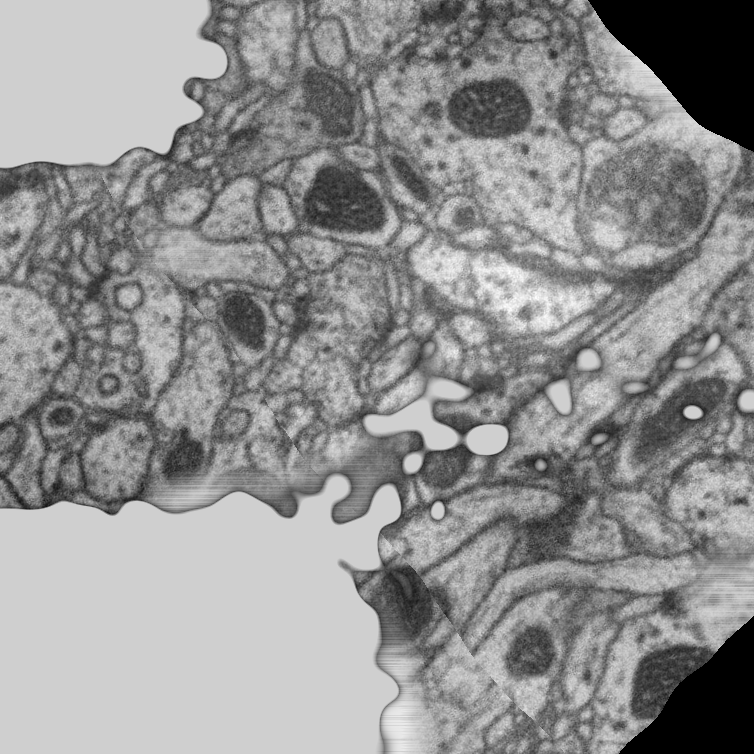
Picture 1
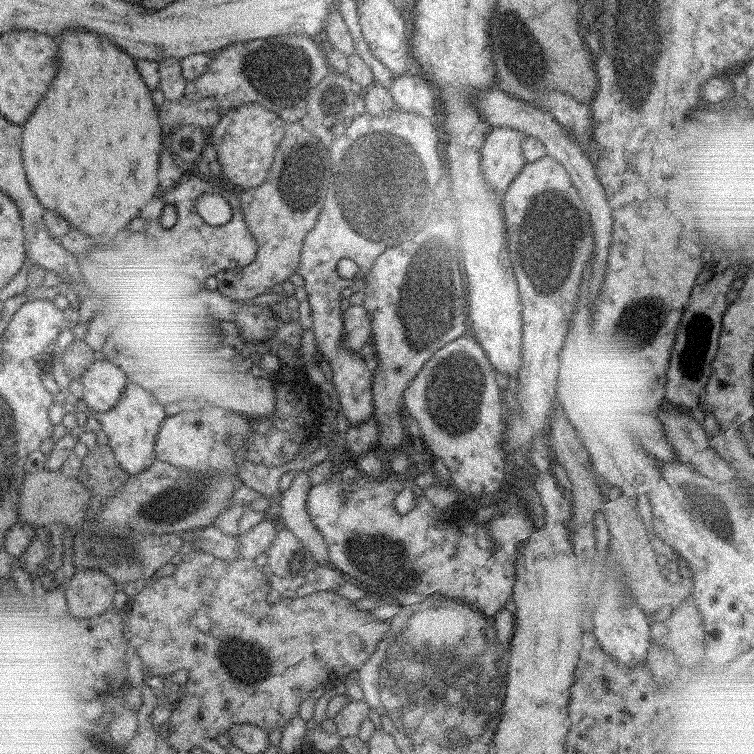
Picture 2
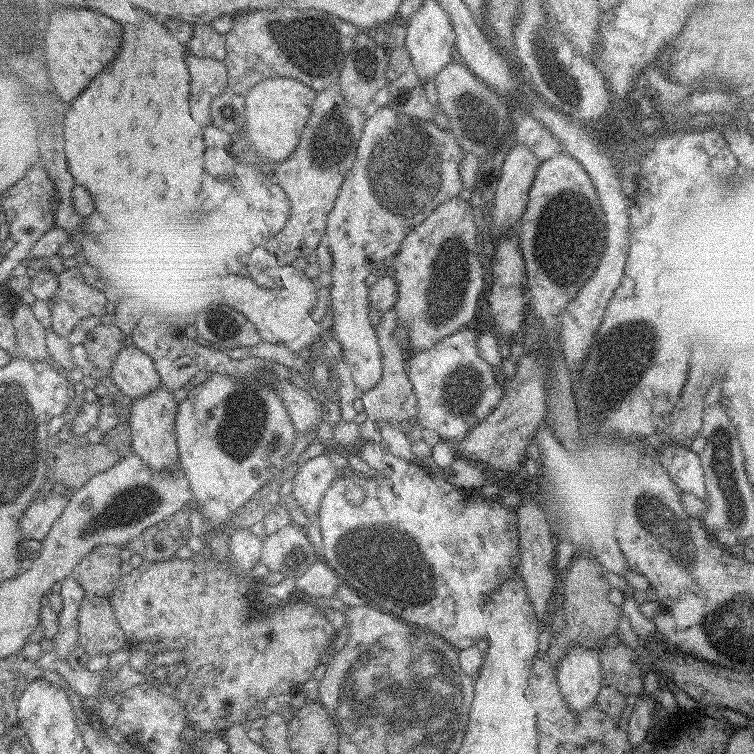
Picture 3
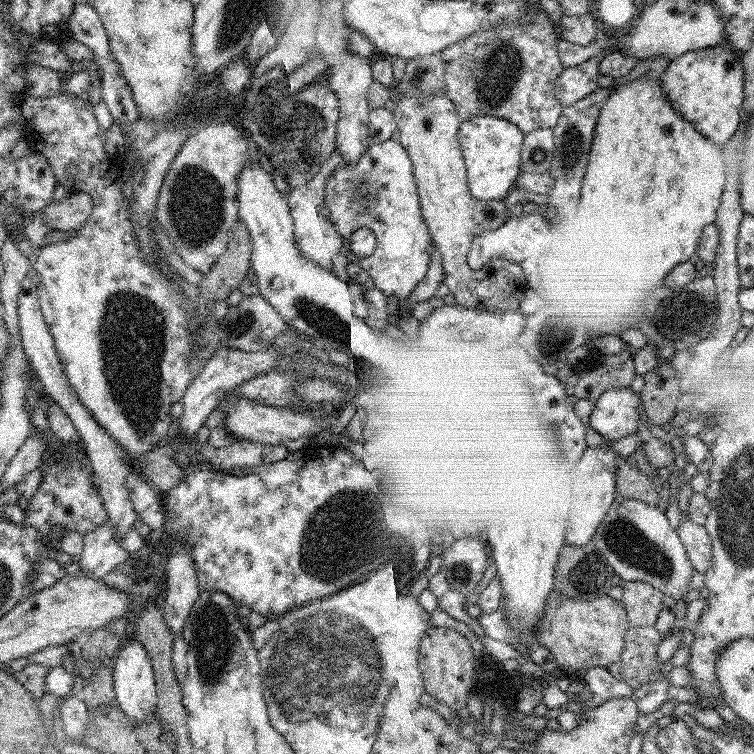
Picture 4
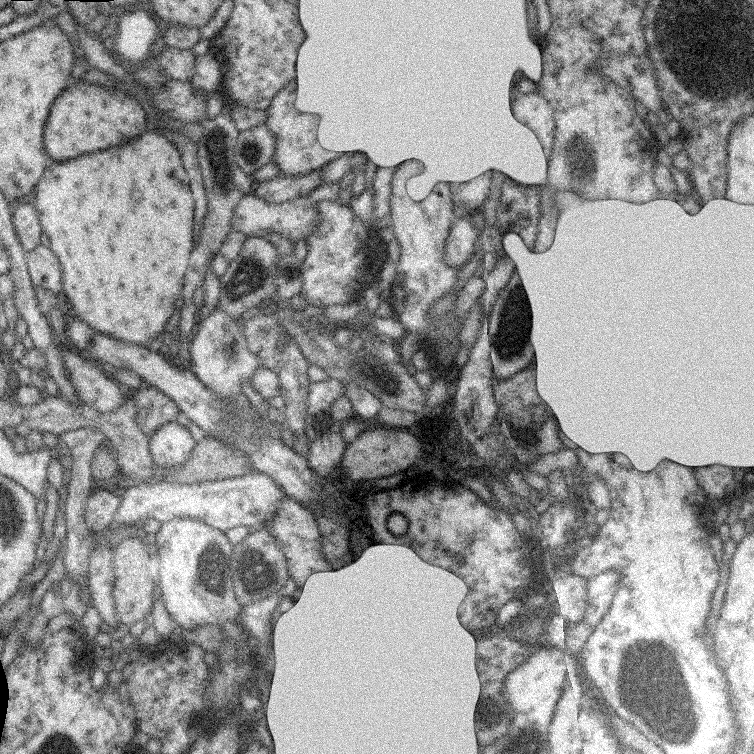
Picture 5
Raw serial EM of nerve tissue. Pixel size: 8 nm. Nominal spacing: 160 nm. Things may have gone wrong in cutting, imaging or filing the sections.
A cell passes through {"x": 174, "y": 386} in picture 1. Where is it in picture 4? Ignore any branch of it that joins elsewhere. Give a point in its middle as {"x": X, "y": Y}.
{"x": 427, "y": 130}

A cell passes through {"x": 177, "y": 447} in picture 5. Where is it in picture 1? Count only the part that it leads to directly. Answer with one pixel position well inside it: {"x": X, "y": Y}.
{"x": 185, "y": 207}

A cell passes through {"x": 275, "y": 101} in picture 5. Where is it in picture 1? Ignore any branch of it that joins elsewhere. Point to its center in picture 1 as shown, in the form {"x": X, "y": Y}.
{"x": 115, "y": 458}

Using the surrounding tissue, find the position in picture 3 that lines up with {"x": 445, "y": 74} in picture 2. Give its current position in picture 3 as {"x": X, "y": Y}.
{"x": 481, "y": 65}

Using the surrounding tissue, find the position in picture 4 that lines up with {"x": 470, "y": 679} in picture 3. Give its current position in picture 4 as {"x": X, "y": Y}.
{"x": 258, "y": 643}

